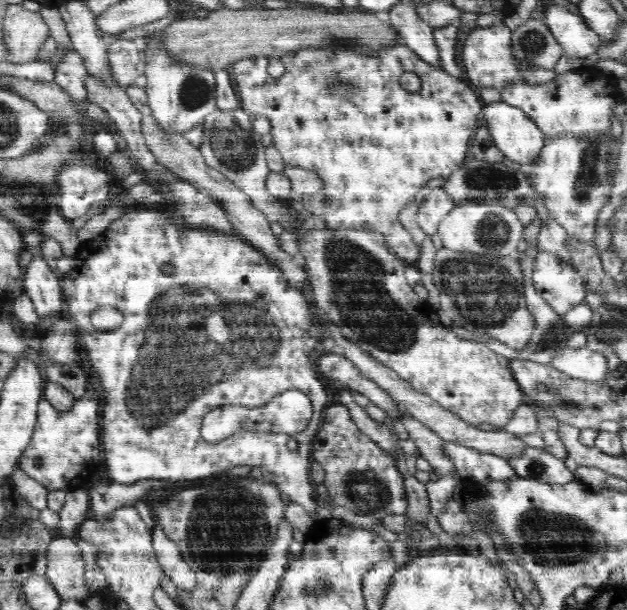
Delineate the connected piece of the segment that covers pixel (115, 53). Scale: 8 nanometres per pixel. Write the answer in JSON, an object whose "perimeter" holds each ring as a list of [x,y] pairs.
{"perimeter":[[[118,39],[108,43],[107,61],[117,84],[127,88],[143,83],[142,52],[141,44],[135,40]]]}

